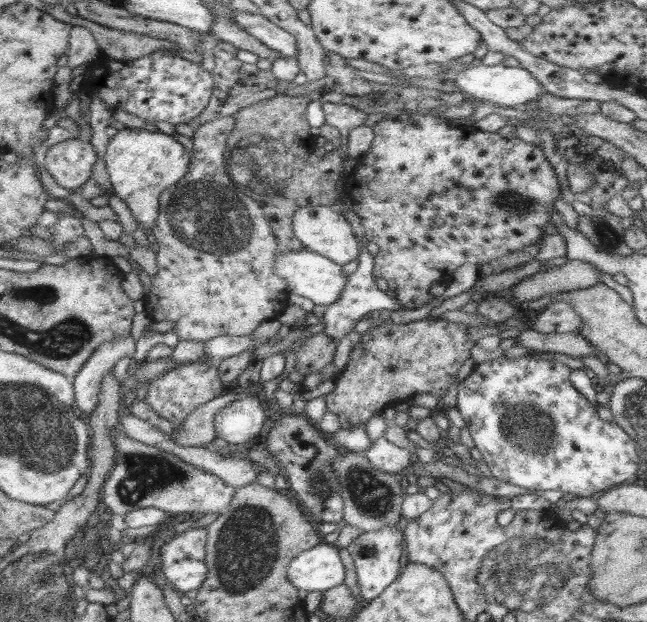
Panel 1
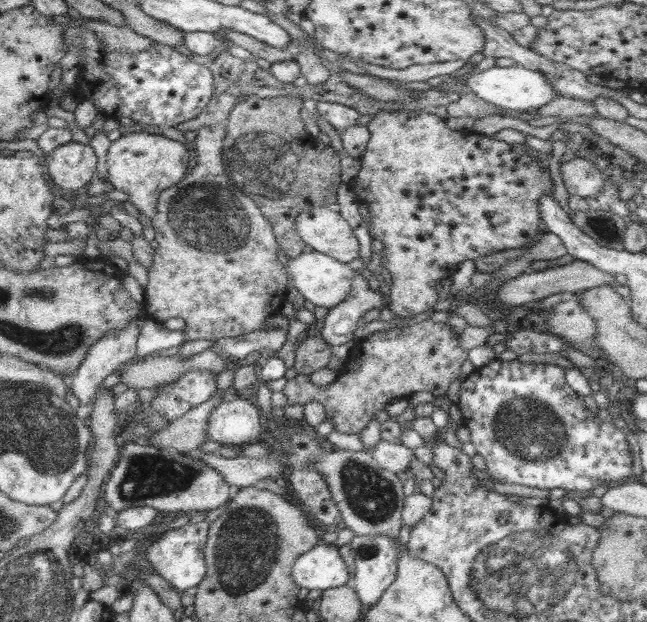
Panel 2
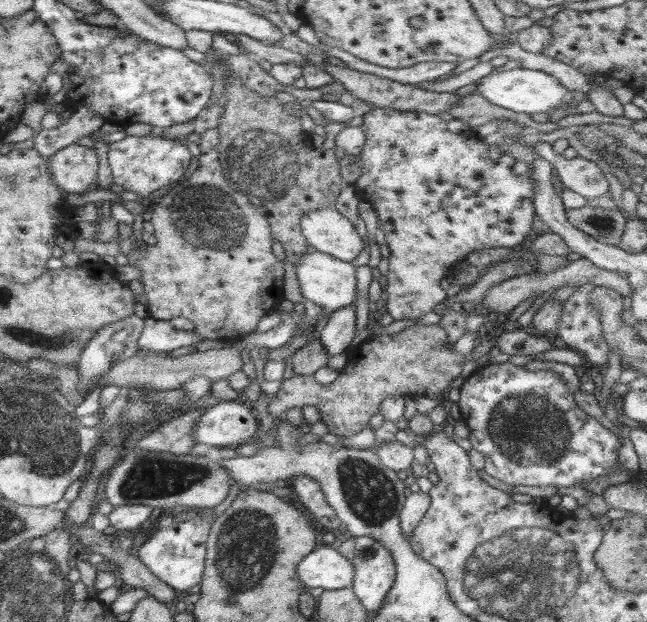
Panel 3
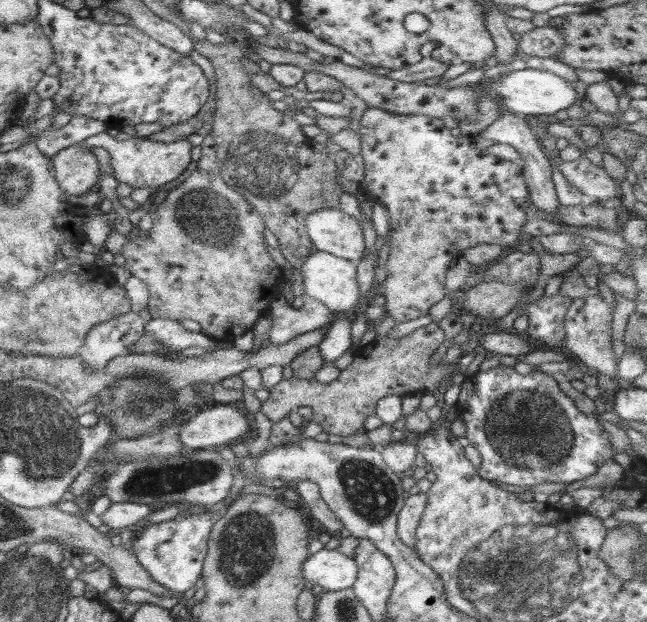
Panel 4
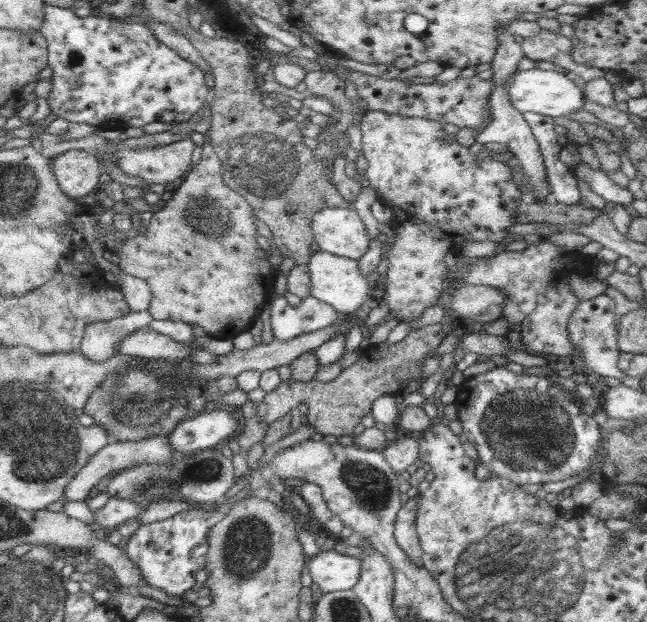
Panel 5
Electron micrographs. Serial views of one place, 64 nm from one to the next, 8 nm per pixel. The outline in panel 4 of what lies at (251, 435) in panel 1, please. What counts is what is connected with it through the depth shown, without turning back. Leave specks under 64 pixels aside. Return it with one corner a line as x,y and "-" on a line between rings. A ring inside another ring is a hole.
209,404
182,424
180,441
187,448
214,448
239,442
253,426
253,419
231,405

